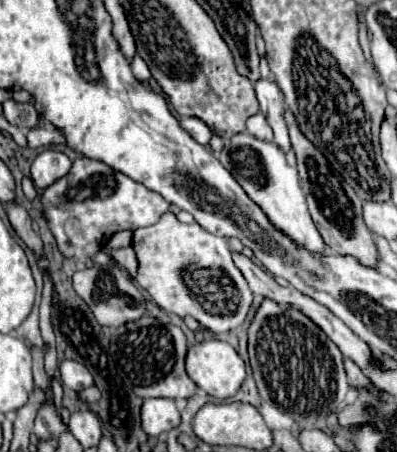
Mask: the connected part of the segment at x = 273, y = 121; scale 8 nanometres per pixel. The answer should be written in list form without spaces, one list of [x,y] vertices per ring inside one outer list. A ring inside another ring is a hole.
[[[261,79],[261,81],[255,83],[255,93],[257,93],[257,101],[259,101],[259,107],[261,107],[261,113],[265,115],[267,123],[273,129],[273,135],[275,135],[273,141],[281,147],[281,151],[287,153],[291,149],[291,143],[289,143],[287,125],[283,121],[285,101],[283,101],[281,89],[275,83],[271,83],[267,79]]]

